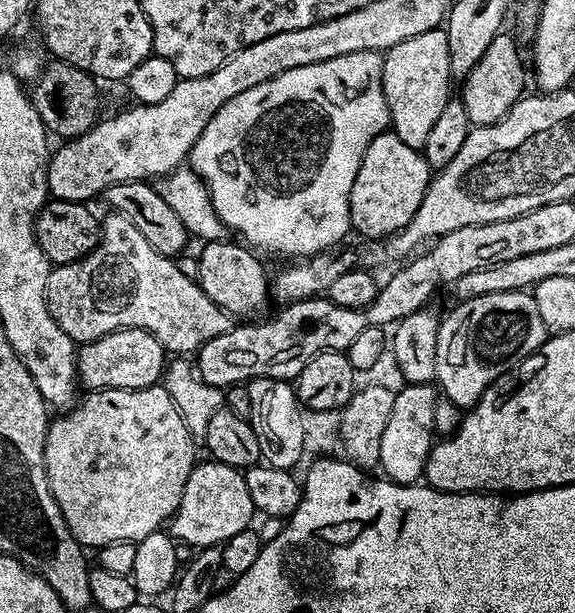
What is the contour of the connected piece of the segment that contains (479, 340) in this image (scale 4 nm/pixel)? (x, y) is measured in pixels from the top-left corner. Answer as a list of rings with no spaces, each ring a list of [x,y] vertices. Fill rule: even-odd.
[[[524,290],[496,291],[493,294],[480,295],[477,298],[466,299],[456,305],[458,306],[454,307],[448,315],[443,315],[440,323],[438,344],[436,345],[436,382],[438,383],[439,389],[442,391],[443,397],[451,400],[455,406],[471,408],[475,406],[476,401],[484,395],[486,388],[490,388],[490,384],[494,384],[504,374],[507,374],[509,370],[516,369],[524,359],[536,353],[536,351],[548,341],[550,331],[546,328],[546,324],[542,324],[542,315],[538,312],[538,304],[536,303],[535,297]]]

